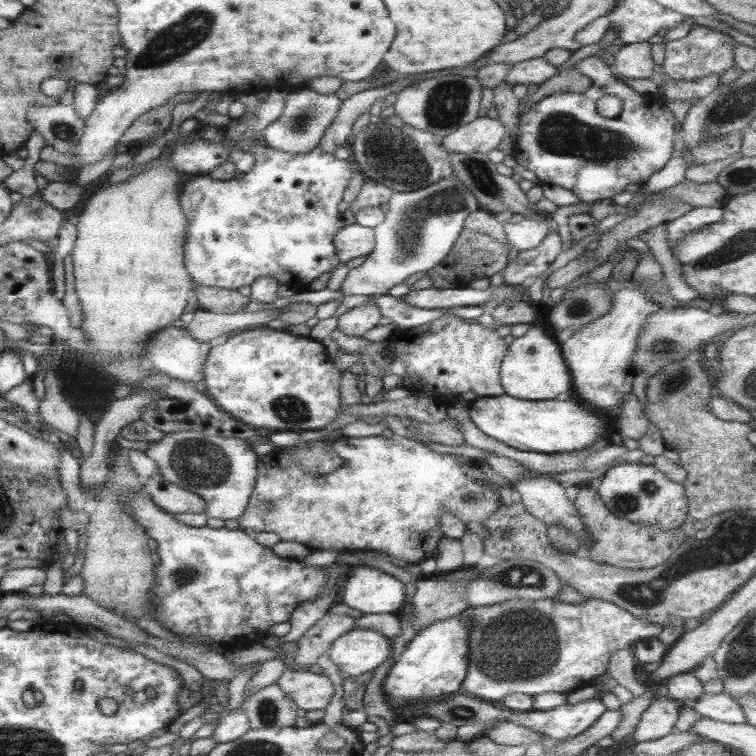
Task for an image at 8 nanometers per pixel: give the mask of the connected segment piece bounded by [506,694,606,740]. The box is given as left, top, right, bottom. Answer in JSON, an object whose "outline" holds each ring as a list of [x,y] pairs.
{"outline":[[[600,694],[577,704],[561,704],[550,710],[513,712],[506,714],[507,722],[528,728],[555,740],[567,740],[585,732],[605,710]]]}

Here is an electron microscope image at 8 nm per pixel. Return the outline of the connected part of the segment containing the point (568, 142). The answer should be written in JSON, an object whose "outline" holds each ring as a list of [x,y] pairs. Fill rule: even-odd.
{"outline":[[[592,55],[575,62],[572,68],[586,76],[590,85],[583,92],[559,92],[545,96],[529,111],[523,112],[519,117],[518,133],[513,142],[512,158],[517,164],[533,172],[540,184],[553,184],[571,190],[580,202],[589,205],[595,200],[612,198],[628,184],[641,186],[651,174],[663,168],[672,151],[676,134],[673,129],[675,120],[665,103],[654,97],[640,95],[623,81],[615,79],[612,68],[601,59]],[[605,95],[619,99],[621,110],[617,118],[601,118],[597,114],[597,100]]]}

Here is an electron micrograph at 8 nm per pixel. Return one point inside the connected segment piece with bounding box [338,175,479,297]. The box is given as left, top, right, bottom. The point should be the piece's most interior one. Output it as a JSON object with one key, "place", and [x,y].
{"place":[418,229]}

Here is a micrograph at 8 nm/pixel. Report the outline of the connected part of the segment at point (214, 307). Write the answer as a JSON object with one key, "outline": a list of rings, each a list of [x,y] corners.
{"outline":[[[198,286],[193,290],[198,308],[214,313],[232,313],[242,311],[248,298],[236,290],[225,290],[214,286]]]}

